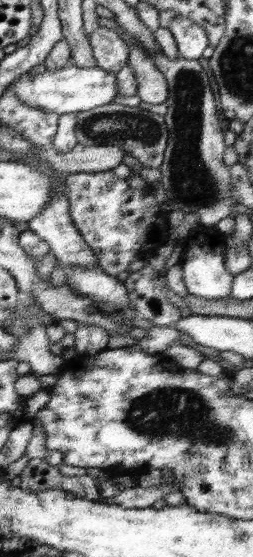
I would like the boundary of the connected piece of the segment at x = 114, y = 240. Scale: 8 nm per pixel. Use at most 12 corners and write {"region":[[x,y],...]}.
{"region":[[112,171],[65,175],[70,215],[115,278],[167,243],[167,213]]}

